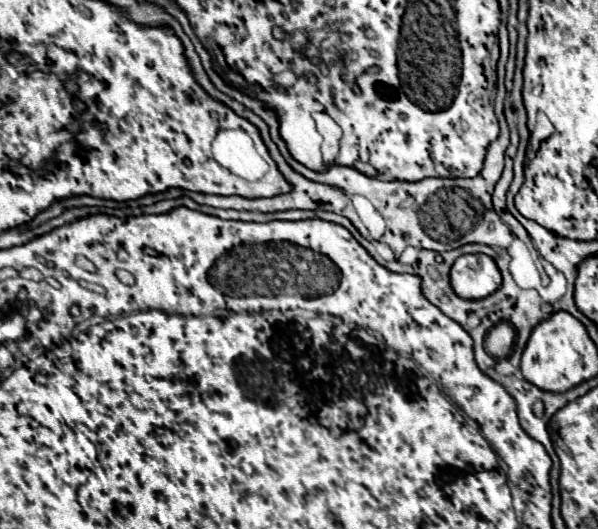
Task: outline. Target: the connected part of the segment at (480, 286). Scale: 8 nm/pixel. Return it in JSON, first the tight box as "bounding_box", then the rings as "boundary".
{"bounding_box":[450,255,502,299],"boundary":[[[462,255],[450,269],[450,283],[462,299],[484,299],[502,287],[502,273],[488,255]]]}

